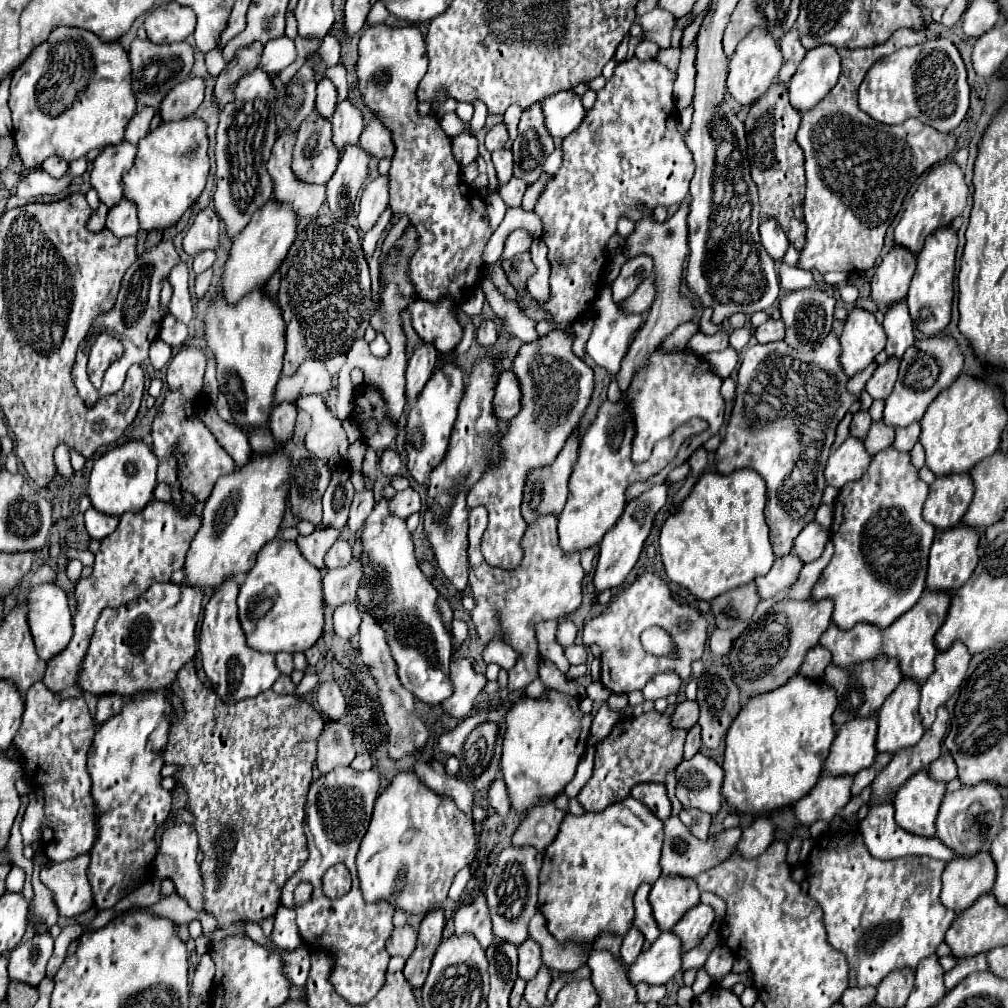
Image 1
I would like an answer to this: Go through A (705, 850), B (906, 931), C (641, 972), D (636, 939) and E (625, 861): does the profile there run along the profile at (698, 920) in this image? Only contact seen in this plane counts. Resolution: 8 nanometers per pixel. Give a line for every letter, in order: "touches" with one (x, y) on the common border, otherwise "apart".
A: apart
B: apart
C: touches (678, 939)
D: apart
E: apart

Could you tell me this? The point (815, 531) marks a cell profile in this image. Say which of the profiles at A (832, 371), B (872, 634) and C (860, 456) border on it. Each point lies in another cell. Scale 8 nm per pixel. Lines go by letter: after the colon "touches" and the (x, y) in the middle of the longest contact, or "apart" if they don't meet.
A: touches (800, 533)
B: apart
C: apart

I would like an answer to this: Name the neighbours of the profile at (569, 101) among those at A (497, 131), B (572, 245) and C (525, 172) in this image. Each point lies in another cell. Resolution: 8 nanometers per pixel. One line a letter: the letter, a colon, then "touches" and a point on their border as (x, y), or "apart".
A: apart
B: touches (578, 127)
C: touches (544, 122)

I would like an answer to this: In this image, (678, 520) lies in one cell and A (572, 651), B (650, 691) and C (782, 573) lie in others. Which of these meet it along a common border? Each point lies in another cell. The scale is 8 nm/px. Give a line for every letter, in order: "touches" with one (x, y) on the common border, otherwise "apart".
A: apart
B: apart
C: touches (767, 572)

